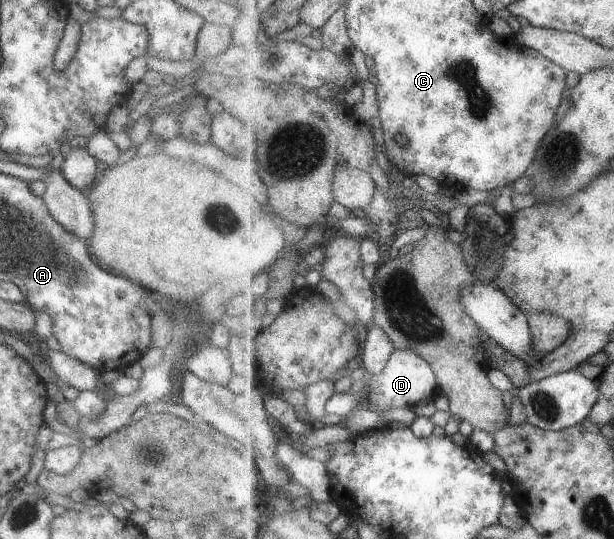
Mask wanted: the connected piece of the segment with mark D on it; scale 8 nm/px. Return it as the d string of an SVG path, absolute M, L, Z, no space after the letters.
M395 349L381 374L367 375L365 389L369 390L367 401L369 407L376 404L379 408L394 409L408 407L411 409L422 399L432 396L433 400L440 394L437 373L413 349Z

